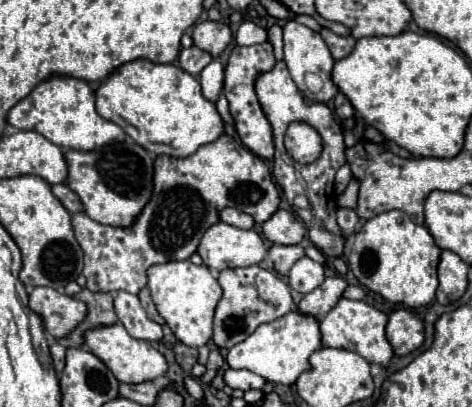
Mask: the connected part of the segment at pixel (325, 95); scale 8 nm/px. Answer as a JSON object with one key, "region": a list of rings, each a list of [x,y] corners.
{"region":[[[294,19],[286,21],[284,23],[284,61],[286,61],[286,67],[288,67],[294,83],[304,93],[305,98],[322,103],[334,99],[334,95],[338,93],[338,87],[332,83],[334,59],[332,59],[332,55],[330,55],[330,51],[326,47],[324,39],[320,37],[320,33],[308,29],[306,25],[296,23]]]}

